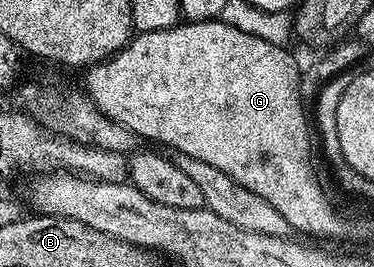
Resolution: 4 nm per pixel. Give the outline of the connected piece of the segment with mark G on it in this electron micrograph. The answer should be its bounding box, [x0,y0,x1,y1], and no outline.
[85,20,358,238]

